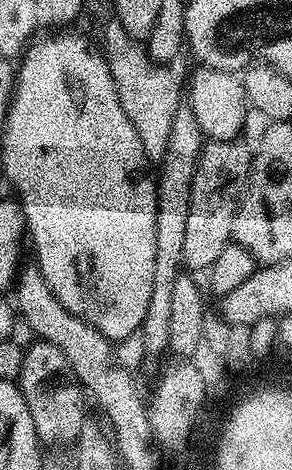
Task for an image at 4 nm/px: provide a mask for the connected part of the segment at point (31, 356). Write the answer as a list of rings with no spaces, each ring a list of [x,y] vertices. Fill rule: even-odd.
[[[35,339],[23,351],[22,365],[16,383],[22,389],[24,402],[32,414],[36,434],[43,445],[54,444],[57,440],[77,441],[84,421],[82,407],[85,406],[87,397],[84,395],[82,385],[70,378],[61,380],[60,377],[54,376],[58,372],[69,373],[70,367],[68,358],[64,358],[64,354],[56,350],[52,342]]]

